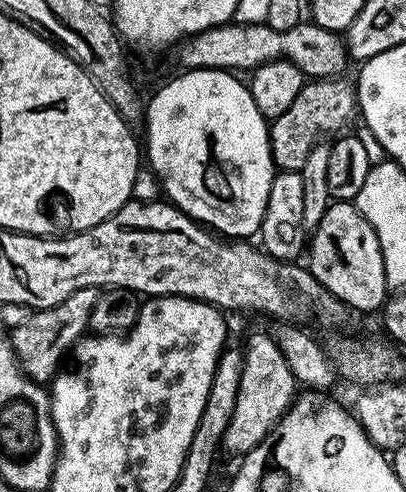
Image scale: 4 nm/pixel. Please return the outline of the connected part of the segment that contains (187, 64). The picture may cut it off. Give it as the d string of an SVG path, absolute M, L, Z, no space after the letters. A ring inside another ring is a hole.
M231 21L183 39L177 51L178 59L183 63L181 66L186 69L250 73L265 63L287 59L302 71L303 76L311 80L341 76L342 66L348 63L348 52L343 40L335 32L324 29L313 21L298 22L294 28L285 29L284 32L277 32L266 23L244 25Z

